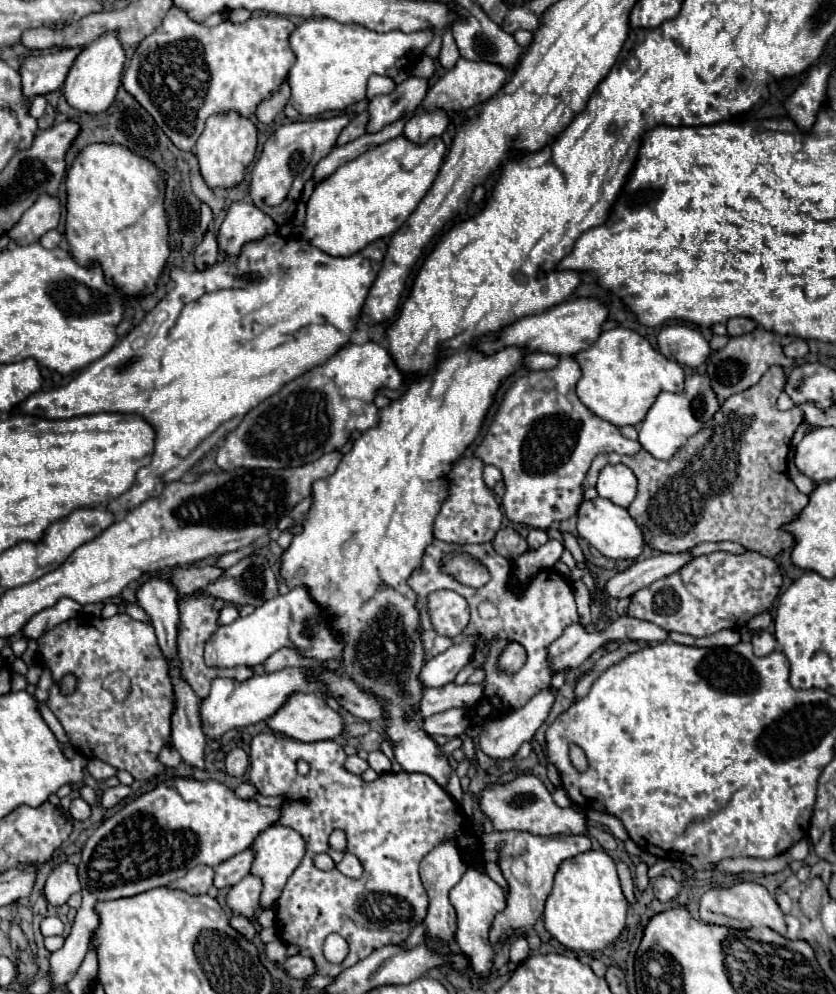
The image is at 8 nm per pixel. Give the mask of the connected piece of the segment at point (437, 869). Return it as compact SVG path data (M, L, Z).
M445 839L443 843L439 843L435 849L431 849L421 865L419 865L419 873L421 873L421 883L429 895L429 913L425 917L425 925L427 925L427 935L437 937L441 941L451 941L457 929L457 917L455 917L455 909L449 903L449 891L453 885L457 885L457 881L463 877L467 869L467 861L463 859L457 843L453 839Z

